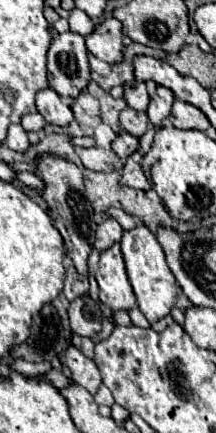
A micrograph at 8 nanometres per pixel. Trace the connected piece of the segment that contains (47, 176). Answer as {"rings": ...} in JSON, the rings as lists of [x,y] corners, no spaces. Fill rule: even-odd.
{"rings":[[[41,153],[35,159],[35,175],[45,183],[45,187],[39,191],[41,193],[39,197],[43,199],[43,205],[47,207],[47,211],[53,219],[53,227],[61,233],[61,237],[65,241],[67,255],[71,257],[75,269],[79,273],[87,275],[87,257],[93,251],[97,223],[93,221],[93,207],[85,193],[83,171],[65,157],[59,157],[53,153]]]}

